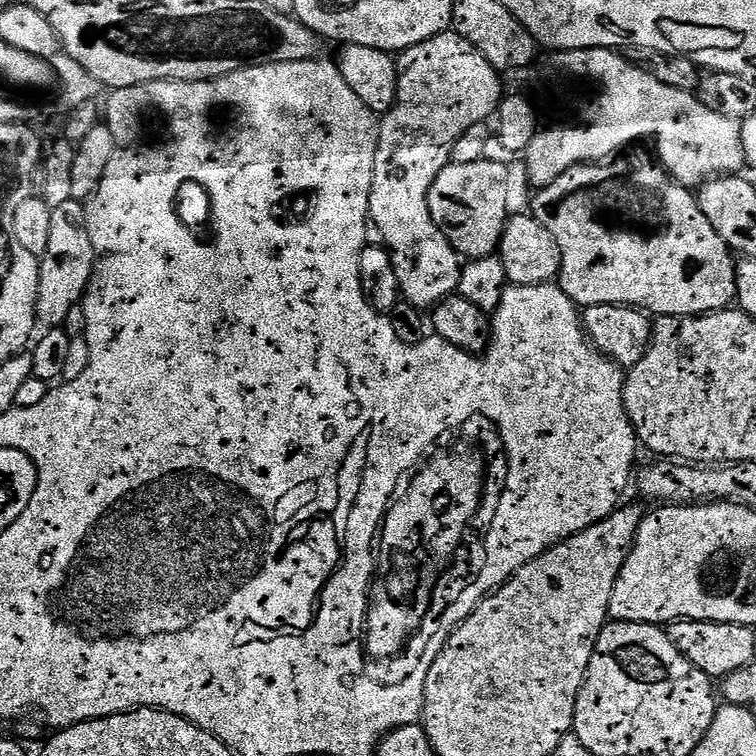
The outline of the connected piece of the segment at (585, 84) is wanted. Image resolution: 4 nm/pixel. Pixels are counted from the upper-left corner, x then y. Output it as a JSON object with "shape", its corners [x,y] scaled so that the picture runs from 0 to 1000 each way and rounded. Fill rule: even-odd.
{"shape":[[[807,63],[735,69],[731,75],[725,106],[730,110],[731,119],[741,126],[741,155],[721,169],[718,165],[698,194],[698,233],[709,246],[733,241],[733,235],[749,230],[749,225],[762,217],[803,213],[824,202],[820,200],[829,190],[836,190],[851,180],[862,180],[868,189],[866,205],[878,226],[894,242],[911,251],[925,250],[933,238],[944,233],[974,230],[985,221],[979,164],[966,156],[955,156],[955,151],[944,151],[944,146],[929,140],[925,126],[870,108],[870,103],[861,101],[853,90],[835,83],[829,73]]]}

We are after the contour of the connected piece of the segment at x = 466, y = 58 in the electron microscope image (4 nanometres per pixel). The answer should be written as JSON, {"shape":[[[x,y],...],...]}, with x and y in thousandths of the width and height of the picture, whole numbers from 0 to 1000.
{"shape":[[[597,40],[528,70],[524,91],[529,99],[524,139],[507,149],[497,176],[487,283],[496,306],[499,302],[508,316],[504,317],[507,327],[513,329],[521,347],[530,393],[553,409],[570,410],[607,382],[611,340],[595,325],[590,310],[579,304],[569,283],[569,246],[574,246],[574,235],[579,235],[579,230],[585,230],[587,221],[595,216],[601,188],[606,188],[622,167],[642,163],[655,149],[664,131],[664,101],[648,87],[648,82],[643,82],[643,77],[638,77],[638,71],[632,71],[627,61],[622,61],[622,56],[616,56],[616,50]]]}

